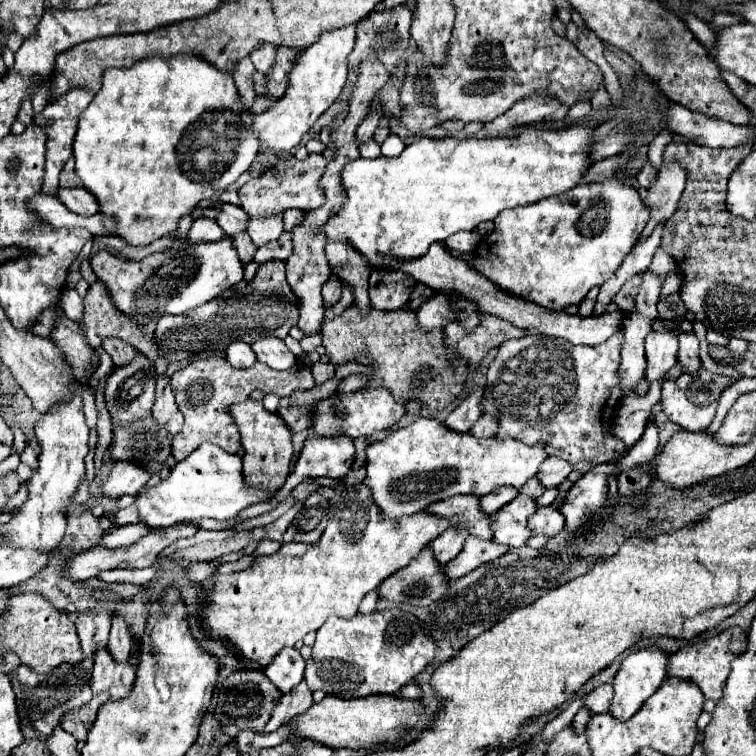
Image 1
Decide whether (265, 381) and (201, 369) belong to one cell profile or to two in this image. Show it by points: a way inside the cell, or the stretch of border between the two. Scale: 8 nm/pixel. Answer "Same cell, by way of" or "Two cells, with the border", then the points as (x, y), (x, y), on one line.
Same cell, by way of (230, 382)

